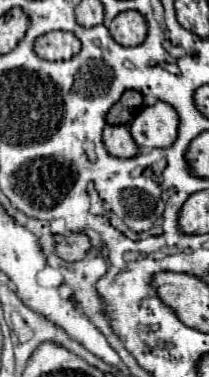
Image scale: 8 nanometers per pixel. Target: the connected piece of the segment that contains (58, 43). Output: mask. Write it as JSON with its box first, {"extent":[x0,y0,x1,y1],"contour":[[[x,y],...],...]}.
{"extent":[33,32,81,60],"contour":[[[49,32],[39,36],[33,44],[33,50],[43,60],[67,60],[79,52],[81,44],[71,32]]]}

